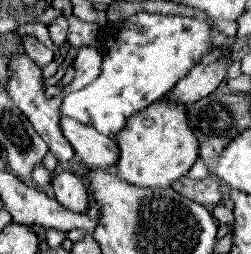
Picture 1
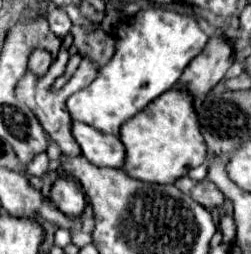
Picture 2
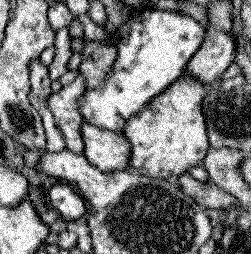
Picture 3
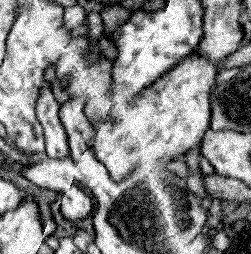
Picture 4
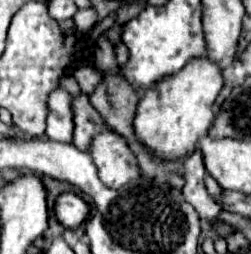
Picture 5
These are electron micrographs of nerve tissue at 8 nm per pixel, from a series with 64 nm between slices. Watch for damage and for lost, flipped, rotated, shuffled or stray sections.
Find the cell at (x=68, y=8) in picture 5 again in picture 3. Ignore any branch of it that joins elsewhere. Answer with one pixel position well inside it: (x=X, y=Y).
(x=60, y=18)

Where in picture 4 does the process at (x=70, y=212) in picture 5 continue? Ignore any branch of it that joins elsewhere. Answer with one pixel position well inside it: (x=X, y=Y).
(x=76, y=205)

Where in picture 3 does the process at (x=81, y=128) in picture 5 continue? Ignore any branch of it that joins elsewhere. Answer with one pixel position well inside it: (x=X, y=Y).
(x=63, y=106)

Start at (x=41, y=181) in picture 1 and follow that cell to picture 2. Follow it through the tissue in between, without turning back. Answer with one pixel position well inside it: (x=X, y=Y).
(x=41, y=166)

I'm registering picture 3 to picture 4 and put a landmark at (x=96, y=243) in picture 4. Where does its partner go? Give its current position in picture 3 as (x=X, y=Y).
(x=89, y=246)

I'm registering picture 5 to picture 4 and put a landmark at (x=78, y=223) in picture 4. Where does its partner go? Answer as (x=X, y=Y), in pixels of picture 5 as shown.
(x=71, y=226)

